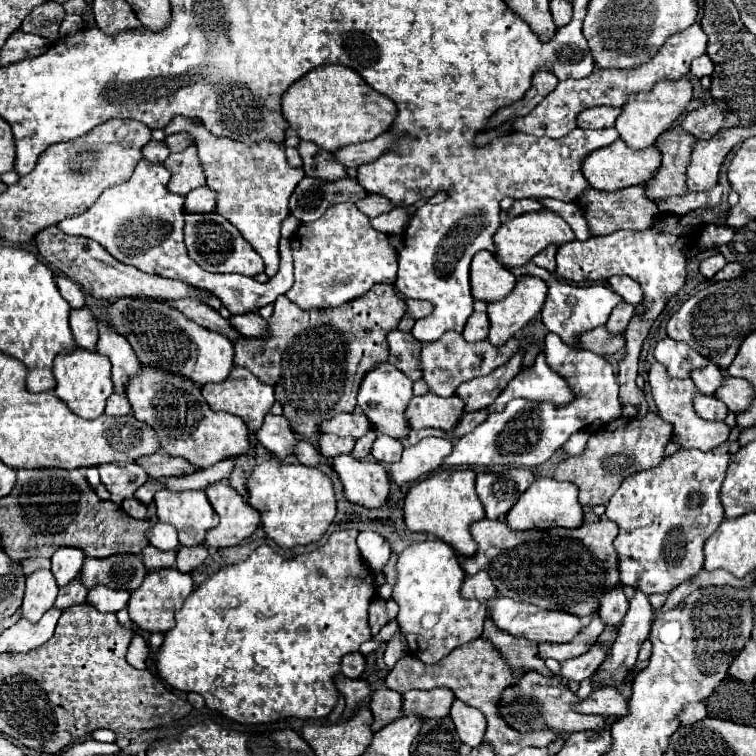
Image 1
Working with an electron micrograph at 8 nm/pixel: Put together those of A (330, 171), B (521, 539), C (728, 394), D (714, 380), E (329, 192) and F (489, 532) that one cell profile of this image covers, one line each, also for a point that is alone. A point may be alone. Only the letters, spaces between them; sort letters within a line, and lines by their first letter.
A
B F
C
D
E

